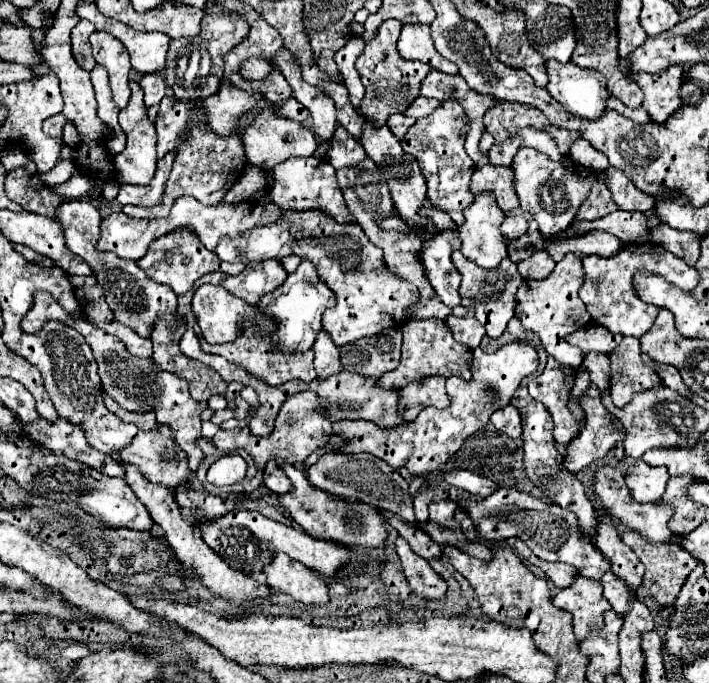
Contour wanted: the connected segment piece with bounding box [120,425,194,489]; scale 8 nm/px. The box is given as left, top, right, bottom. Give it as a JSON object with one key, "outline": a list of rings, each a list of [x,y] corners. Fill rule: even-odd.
{"outline":[[[160,425],[158,431],[150,431],[150,433],[138,431],[138,435],[134,437],[134,441],[126,449],[122,449],[120,457],[122,457],[122,463],[136,465],[146,479],[150,479],[152,483],[154,481],[156,483],[162,483],[168,489],[174,489],[180,483],[186,483],[186,481],[190,481],[194,477],[194,473],[188,469],[186,453],[182,453],[182,449],[174,443],[172,431],[166,425]]]}

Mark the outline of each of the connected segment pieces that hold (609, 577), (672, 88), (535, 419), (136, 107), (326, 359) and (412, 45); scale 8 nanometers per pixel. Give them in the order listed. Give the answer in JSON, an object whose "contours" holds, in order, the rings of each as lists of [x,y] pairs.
{"contours":[[[[612,571],[604,573],[602,585],[604,585],[604,597],[610,601],[612,609],[624,615],[628,611],[628,585],[624,585],[624,581],[620,581],[620,577],[616,577]]],[[[672,65],[664,73],[638,73],[634,81],[644,91],[642,107],[650,119],[668,119],[680,105],[684,65]]],[[[522,383],[512,399],[512,405],[520,411],[522,415],[522,425],[524,425],[524,467],[526,467],[526,475],[528,479],[544,489],[546,497],[554,503],[554,505],[560,505],[560,507],[568,507],[570,511],[574,511],[578,515],[578,521],[580,521],[580,529],[586,537],[594,537],[596,533],[596,525],[598,525],[598,519],[596,519],[596,511],[594,511],[594,505],[592,501],[588,499],[586,495],[586,487],[582,485],[582,481],[578,481],[572,473],[568,473],[568,469],[564,469],[564,449],[556,449],[556,441],[554,441],[554,435],[552,435],[552,417],[548,413],[548,409],[544,409],[544,405],[540,405],[536,399],[532,399],[528,395],[528,389],[526,389],[526,383]]],[[[130,81],[132,97],[130,103],[120,111],[120,127],[128,135],[126,149],[114,157],[114,165],[118,169],[118,183],[130,183],[130,185],[148,185],[152,181],[156,171],[156,129],[154,123],[146,115],[146,107],[142,101],[142,91],[136,81]]],[[[322,331],[314,343],[314,353],[316,353],[316,359],[314,359],[314,367],[316,367],[316,373],[320,379],[326,379],[334,373],[338,373],[342,369],[340,365],[340,349],[334,345],[334,341],[328,337],[326,331]]],[[[420,23],[404,25],[398,39],[398,51],[402,53],[404,59],[422,61],[442,73],[449,75],[458,73],[456,64],[442,59],[440,53],[436,53],[428,33],[428,25],[420,25]]]]}

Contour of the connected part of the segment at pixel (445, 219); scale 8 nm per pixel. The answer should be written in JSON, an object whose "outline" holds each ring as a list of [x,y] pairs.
{"outline":[[[428,205],[428,207],[420,207],[420,213],[424,213],[424,217],[428,217],[432,221],[432,225],[436,225],[436,231],[444,231],[446,229],[457,230],[457,225],[448,217],[448,213]]]}

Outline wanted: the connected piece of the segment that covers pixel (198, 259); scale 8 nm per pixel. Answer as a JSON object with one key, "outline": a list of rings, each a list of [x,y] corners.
{"outline":[[[178,229],[176,233],[168,233],[156,241],[152,241],[148,253],[138,261],[138,267],[146,271],[146,275],[162,285],[168,285],[174,289],[176,295],[182,295],[186,291],[192,289],[194,281],[200,279],[206,273],[214,273],[214,271],[222,271],[226,275],[236,275],[244,271],[244,263],[224,263],[220,261],[212,251],[204,249],[204,245],[198,241],[196,235],[192,235],[190,231]]]}

